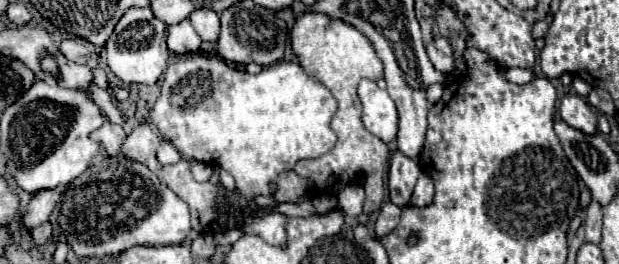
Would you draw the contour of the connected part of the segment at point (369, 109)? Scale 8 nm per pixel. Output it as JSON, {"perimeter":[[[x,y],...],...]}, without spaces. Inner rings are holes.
{"perimeter":[[[360,81],[358,95],[364,105],[362,123],[364,127],[380,137],[386,145],[396,145],[396,133],[398,133],[398,111],[392,101],[392,97],[380,89],[374,81]]]}

